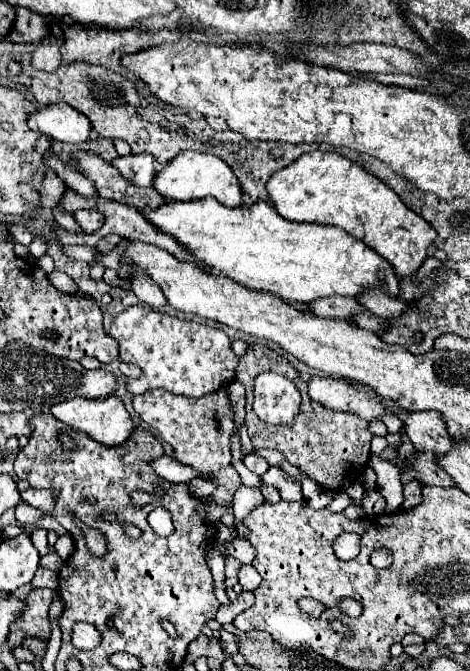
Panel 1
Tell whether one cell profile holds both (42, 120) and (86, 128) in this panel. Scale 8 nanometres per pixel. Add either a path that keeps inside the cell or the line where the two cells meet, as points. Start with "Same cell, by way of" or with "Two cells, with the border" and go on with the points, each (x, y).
Same cell, by way of (64, 127)

